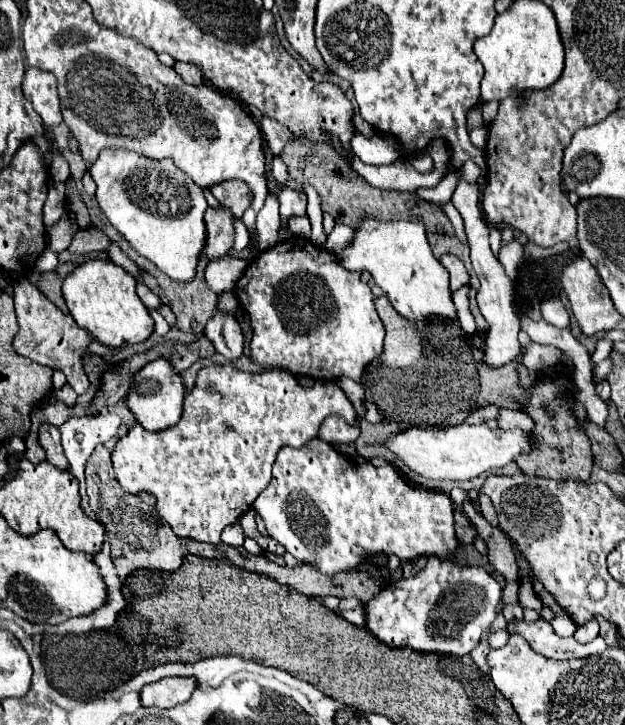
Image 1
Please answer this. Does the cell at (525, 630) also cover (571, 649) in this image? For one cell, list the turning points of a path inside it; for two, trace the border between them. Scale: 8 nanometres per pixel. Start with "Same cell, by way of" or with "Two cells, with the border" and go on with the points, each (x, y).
Same cell, by way of (549, 640)

